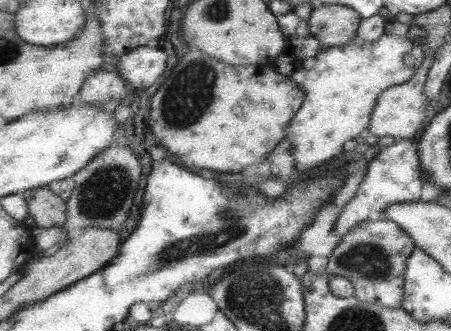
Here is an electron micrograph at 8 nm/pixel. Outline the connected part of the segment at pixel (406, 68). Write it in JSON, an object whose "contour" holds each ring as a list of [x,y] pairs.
{"contour":[[[412,31],[403,36],[384,34],[378,41],[372,43],[357,36],[346,45],[327,48],[326,51],[317,54],[316,58],[307,58],[296,64],[289,77],[297,81],[306,94],[303,106],[287,128],[287,138],[292,145],[297,170],[307,172],[307,170],[323,166],[324,163],[343,154],[345,142],[364,136],[368,132],[369,123],[372,122],[373,111],[377,107],[381,93],[392,86],[408,83],[413,75],[417,74],[418,69],[413,70],[409,54],[415,46],[413,38]]]}

